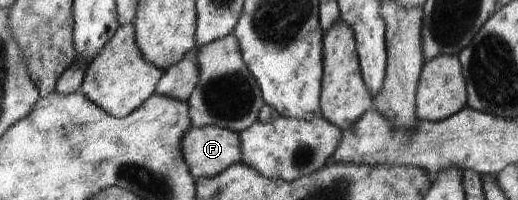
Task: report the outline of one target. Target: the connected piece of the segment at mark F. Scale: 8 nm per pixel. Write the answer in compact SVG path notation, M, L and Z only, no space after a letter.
M191 125L180 147L195 179L217 176L242 157L238 133L223 127Z

